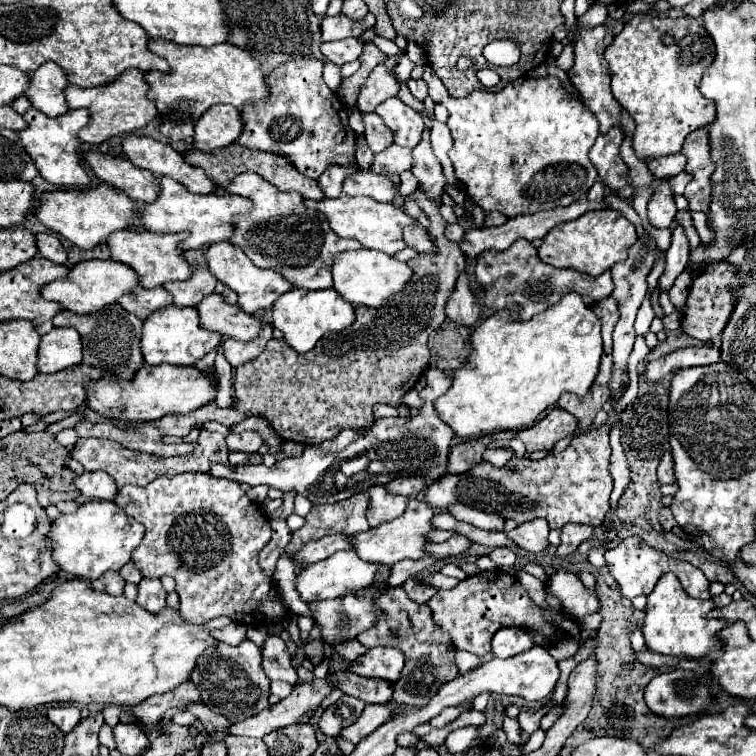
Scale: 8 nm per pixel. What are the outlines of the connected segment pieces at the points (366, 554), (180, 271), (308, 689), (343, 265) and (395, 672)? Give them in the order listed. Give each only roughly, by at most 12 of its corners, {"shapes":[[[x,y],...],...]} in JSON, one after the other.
{"shapes":[[[409,498],[405,512],[355,534],[366,562],[393,566],[429,556],[433,508]],[[121,230],[111,258],[143,288],[187,280],[183,236]],[[331,676],[293,686],[229,734],[263,738],[299,722],[335,690]],[[377,250],[333,262],[333,288],[353,306],[383,308],[413,270]],[[371,648],[347,672],[397,682],[403,654]]]}

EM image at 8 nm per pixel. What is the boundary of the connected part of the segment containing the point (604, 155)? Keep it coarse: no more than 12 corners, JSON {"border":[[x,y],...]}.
{"border":[[621,126],[601,134],[589,152],[599,178],[611,190],[629,182],[619,148]]}

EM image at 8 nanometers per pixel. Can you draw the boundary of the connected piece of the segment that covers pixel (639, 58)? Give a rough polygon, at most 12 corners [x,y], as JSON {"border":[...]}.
{"border":[[635,14],[605,48],[639,160],[715,118],[697,18]]}

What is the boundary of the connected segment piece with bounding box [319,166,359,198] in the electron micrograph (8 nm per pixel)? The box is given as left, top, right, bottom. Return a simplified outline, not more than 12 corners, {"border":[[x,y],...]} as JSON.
{"border":[[329,166],[319,178],[323,194],[337,198],[357,166]]}

